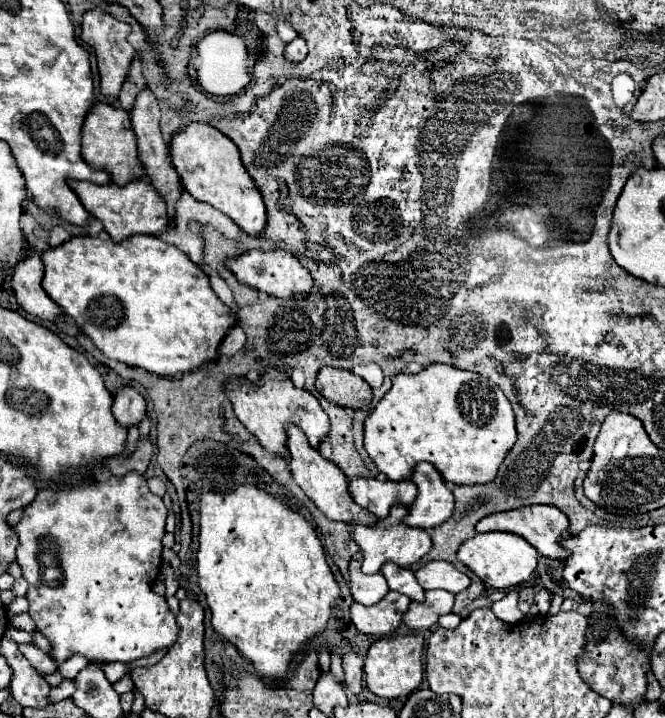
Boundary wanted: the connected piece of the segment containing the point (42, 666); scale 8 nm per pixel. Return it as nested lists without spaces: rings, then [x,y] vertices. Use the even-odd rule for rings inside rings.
[[[20,645],[20,651],[40,673],[46,675],[46,673],[56,671],[56,663],[44,651],[40,651],[36,645]]]

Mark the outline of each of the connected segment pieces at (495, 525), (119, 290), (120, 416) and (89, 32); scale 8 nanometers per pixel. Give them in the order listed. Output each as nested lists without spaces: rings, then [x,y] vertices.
[[[530,505],[530,507],[520,507],[520,509],[504,511],[504,513],[492,513],[492,515],[484,517],[476,525],[476,531],[478,533],[486,533],[486,531],[510,531],[510,533],[518,533],[530,545],[534,545],[536,551],[542,553],[544,557],[564,561],[568,557],[568,551],[562,547],[560,541],[562,541],[562,533],[568,531],[568,525],[570,525],[568,517],[560,509],[556,509],[552,505]]]
[[[102,231],[100,235],[96,237],[90,237],[90,235],[84,235],[84,237],[72,237],[70,241],[58,245],[58,247],[52,247],[48,251],[42,253],[42,261],[46,265],[46,271],[44,271],[44,279],[42,279],[42,287],[44,291],[50,295],[50,299],[54,299],[60,309],[70,315],[78,329],[92,339],[92,343],[108,357],[108,359],[114,359],[114,361],[120,361],[120,363],[126,363],[126,365],[132,365],[132,367],[142,367],[150,373],[156,373],[156,375],[178,375],[178,373],[192,373],[196,371],[198,367],[206,365],[206,363],[212,363],[218,359],[218,347],[222,343],[222,339],[226,337],[226,333],[236,325],[236,317],[232,315],[232,309],[228,305],[224,305],[218,295],[212,291],[210,287],[210,277],[202,271],[200,265],[196,265],[194,261],[190,261],[190,257],[186,253],[182,253],[180,249],[176,249],[174,245],[168,245],[164,243],[160,237],[150,237],[150,235],[134,235],[134,237],[128,237],[126,241],[122,243],[114,243],[110,239],[110,235],[106,231]]]
[[[122,385],[120,391],[114,395],[112,413],[120,425],[132,427],[132,425],[140,423],[146,413],[146,399],[136,387]]]
[[[90,9],[82,15],[80,37],[84,43],[94,47],[94,51],[96,51],[98,71],[100,71],[100,91],[104,95],[118,97],[118,93],[120,93],[120,87],[124,83],[124,75],[128,73],[128,63],[132,61],[132,55],[134,55],[134,47],[128,43],[130,31],[132,31],[132,27],[128,23],[118,21],[116,17],[112,17],[110,13],[106,13],[102,9]]]

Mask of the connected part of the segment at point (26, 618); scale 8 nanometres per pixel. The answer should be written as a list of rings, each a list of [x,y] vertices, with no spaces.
[[[18,613],[18,615],[14,615],[12,619],[10,619],[10,625],[12,627],[18,627],[18,629],[24,629],[24,631],[34,631],[36,627],[34,627],[34,621],[32,621],[32,617],[28,615],[28,613]]]

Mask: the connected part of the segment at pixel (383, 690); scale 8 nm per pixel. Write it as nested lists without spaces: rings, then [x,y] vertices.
[[[394,635],[394,637],[382,637],[376,639],[366,655],[364,661],[364,673],[366,673],[366,685],[368,689],[384,699],[396,699],[406,697],[414,689],[420,687],[424,679],[424,663],[422,663],[422,651],[424,641],[416,635]]]

